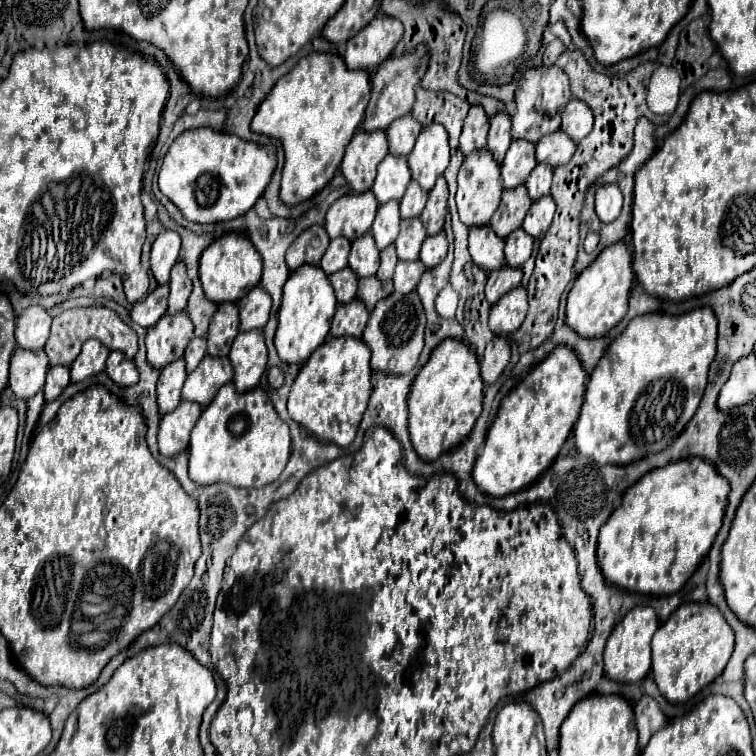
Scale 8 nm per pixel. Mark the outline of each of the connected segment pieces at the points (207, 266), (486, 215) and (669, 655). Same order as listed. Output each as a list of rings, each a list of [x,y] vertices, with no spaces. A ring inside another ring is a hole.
[[[230,232],[220,238],[216,238],[200,256],[200,282],[204,288],[204,294],[208,300],[222,304],[222,302],[238,302],[246,290],[260,284],[260,270],[262,270],[262,258],[250,238],[244,238],[242,234]]]
[[[474,150],[464,158],[464,164],[458,174],[458,192],[456,192],[456,206],[460,220],[466,226],[486,226],[492,218],[492,214],[498,210],[500,196],[502,196],[502,180],[500,180],[500,166],[488,154],[488,150]]]
[[[684,602],[656,630],[652,640],[652,676],[660,694],[672,704],[684,704],[718,678],[734,650],[732,628],[710,602]]]

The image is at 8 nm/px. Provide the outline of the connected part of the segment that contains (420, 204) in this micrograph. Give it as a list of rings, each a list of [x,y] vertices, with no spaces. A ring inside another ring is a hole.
[[[412,180],[400,200],[400,214],[402,218],[416,218],[422,214],[424,206],[426,206],[426,200],[428,200],[428,194]]]

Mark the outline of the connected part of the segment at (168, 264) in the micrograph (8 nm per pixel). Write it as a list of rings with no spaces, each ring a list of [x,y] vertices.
[[[164,230],[152,244],[150,268],[158,284],[166,284],[170,280],[170,270],[178,262],[180,252],[180,236],[176,232]]]

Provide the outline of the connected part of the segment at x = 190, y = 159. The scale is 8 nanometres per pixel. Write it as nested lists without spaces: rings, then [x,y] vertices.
[[[212,128],[182,132],[164,156],[158,186],[170,198],[186,220],[198,224],[226,222],[246,214],[268,186],[276,168],[276,152],[270,146],[244,142],[234,134]]]

